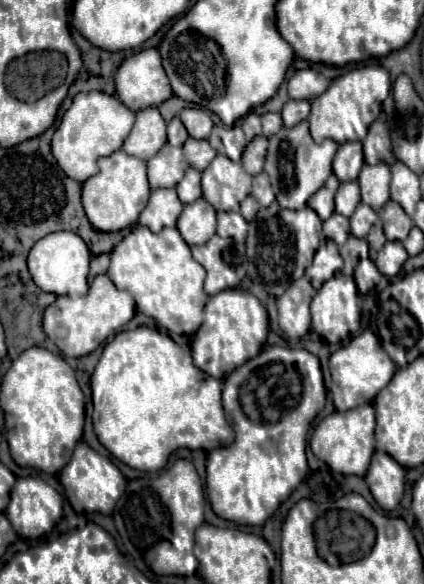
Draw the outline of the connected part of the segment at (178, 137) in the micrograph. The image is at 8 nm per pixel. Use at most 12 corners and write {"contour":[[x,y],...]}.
{"contour":[[180,118],[168,122],[168,144],[182,146],[188,138]]}

